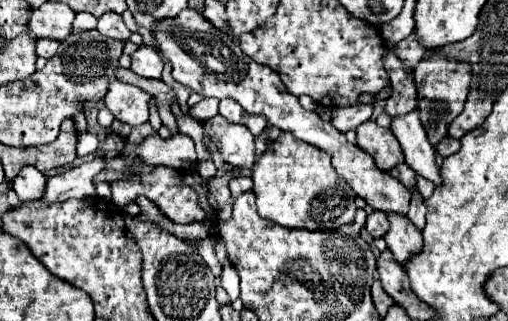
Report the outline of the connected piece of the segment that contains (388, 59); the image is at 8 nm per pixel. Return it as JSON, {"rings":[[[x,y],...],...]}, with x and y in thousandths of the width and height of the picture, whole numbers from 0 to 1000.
{"rings":[[[762,159],[754,171],[754,202],[758,202],[766,246],[770,246],[770,265],[774,265],[774,290],[758,327],[762,358],[781,364],[781,358],[805,352],[813,340],[813,327],[821,327],[821,290],[817,290],[813,246],[797,234],[793,202],[774,159]]]}

